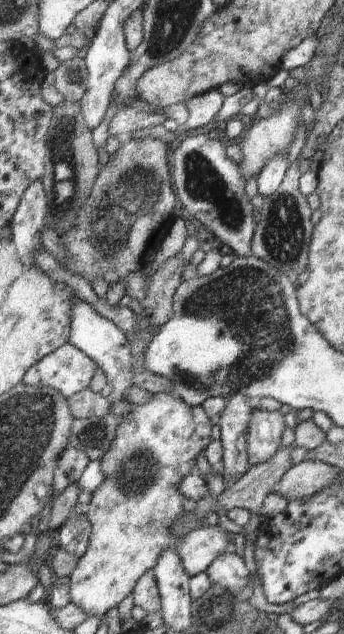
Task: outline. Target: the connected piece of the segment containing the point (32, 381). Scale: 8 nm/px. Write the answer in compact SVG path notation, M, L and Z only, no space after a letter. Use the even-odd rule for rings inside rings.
M68 342L31 366L22 383L59 390L68 399L89 386L96 369L97 364L82 349Z

